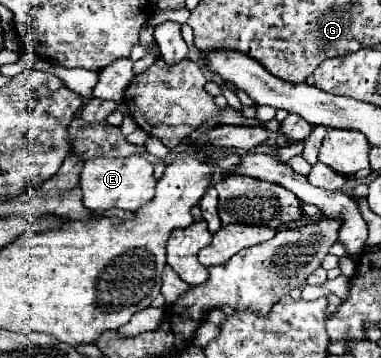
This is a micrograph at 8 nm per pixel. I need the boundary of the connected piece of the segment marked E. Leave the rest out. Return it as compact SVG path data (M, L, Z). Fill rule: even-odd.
M130 156L130 158L92 158L84 162L80 172L80 190L84 192L84 206L88 210L138 210L140 206L148 204L156 192L154 180L154 166L144 156Z

